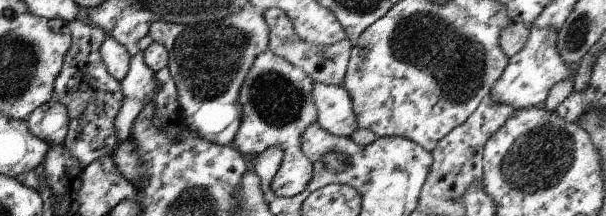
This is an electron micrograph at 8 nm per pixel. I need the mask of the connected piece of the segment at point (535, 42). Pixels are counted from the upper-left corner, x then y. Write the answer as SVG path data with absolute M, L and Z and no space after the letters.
M529 27L529 33L521 51L515 53L514 56L508 58L505 69L501 75L493 82L488 98L499 106L509 106L513 110L521 108L535 107L541 105L545 99L550 87L559 80L565 79L567 76L575 75L575 71L570 70L563 61L559 60L558 50L553 41L554 35L548 28Z

